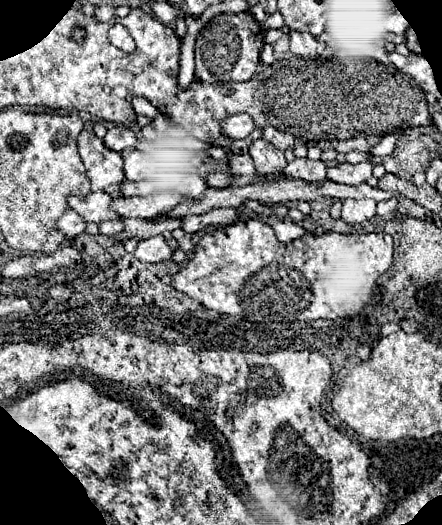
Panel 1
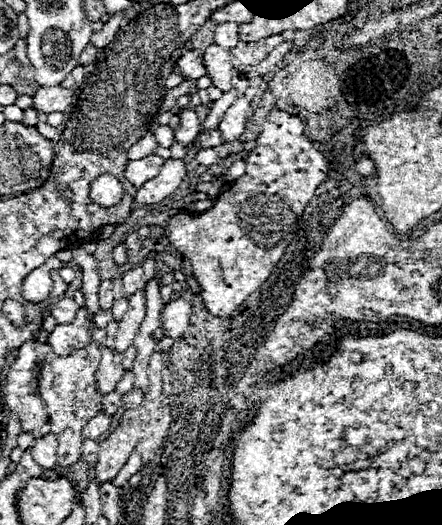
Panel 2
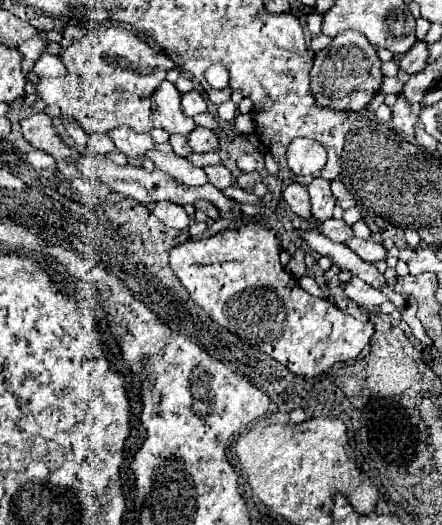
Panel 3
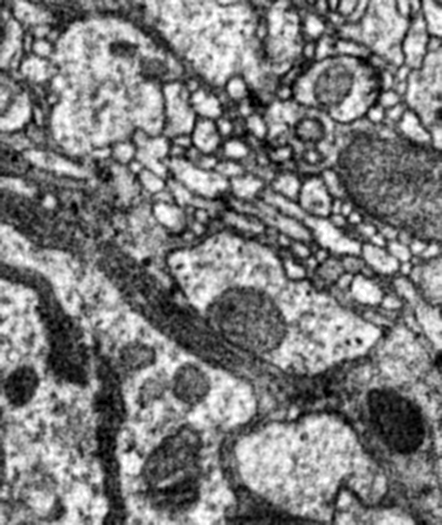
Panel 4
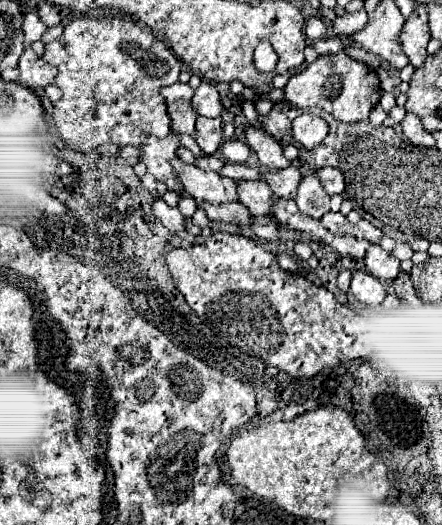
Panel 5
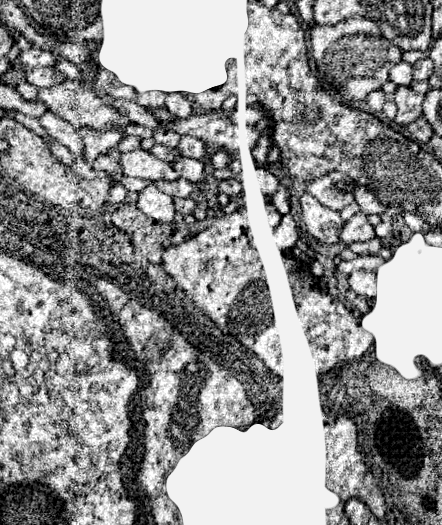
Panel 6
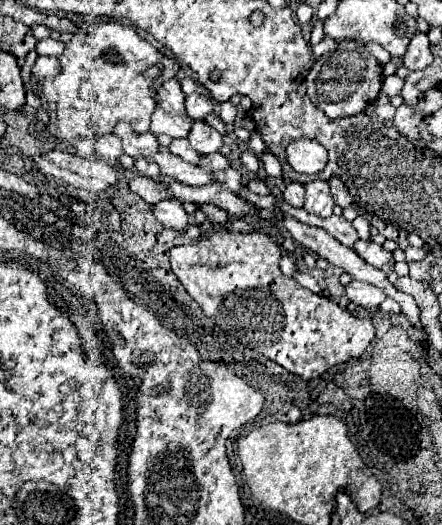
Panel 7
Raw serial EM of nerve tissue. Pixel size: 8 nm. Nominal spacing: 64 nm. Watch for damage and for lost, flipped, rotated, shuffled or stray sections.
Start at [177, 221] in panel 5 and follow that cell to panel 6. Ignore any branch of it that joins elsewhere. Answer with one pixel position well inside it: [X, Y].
[158, 205]

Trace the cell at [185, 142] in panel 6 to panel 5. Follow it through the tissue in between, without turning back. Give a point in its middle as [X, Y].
[210, 136]

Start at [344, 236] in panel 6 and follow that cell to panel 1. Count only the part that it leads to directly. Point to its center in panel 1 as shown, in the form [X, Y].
[345, 173]

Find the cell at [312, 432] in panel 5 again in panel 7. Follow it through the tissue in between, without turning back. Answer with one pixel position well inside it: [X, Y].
[296, 470]

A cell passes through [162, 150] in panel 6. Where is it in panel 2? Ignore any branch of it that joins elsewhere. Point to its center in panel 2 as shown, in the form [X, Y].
[119, 308]

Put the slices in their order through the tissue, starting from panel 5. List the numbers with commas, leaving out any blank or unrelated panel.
5, 4, 1, 7, 3, 2, 6

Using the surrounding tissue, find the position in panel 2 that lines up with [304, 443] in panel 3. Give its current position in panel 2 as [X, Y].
[392, 161]

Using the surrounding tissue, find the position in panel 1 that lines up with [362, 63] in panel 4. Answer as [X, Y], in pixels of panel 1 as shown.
[232, 18]

